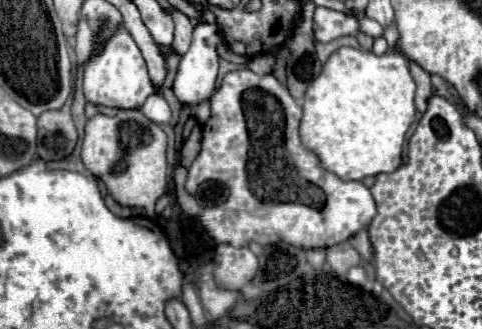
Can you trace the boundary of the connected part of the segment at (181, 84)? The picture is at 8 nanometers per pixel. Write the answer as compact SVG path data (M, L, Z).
M197 22L195 30L193 30L193 42L189 52L181 58L179 70L177 70L177 78L173 84L173 92L177 96L177 100L189 108L199 106L201 102L211 100L213 92L215 92L215 80L217 80L217 68L219 68L219 54L217 54L217 46L221 44L221 32L215 24L209 22Z

